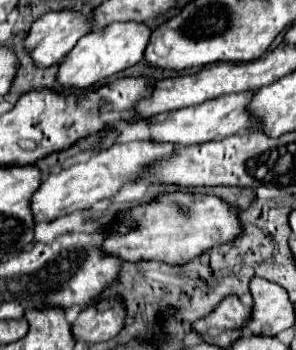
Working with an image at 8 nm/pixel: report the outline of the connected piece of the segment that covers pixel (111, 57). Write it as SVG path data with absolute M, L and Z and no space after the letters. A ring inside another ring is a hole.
M113 23L105 29L89 31L85 37L77 41L73 51L61 61L57 71L57 81L63 89L81 89L89 91L103 79L109 79L131 65L137 65L143 59L145 45L149 43L151 27L147 23Z

